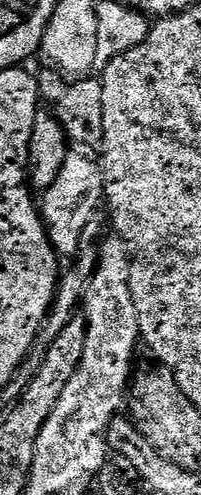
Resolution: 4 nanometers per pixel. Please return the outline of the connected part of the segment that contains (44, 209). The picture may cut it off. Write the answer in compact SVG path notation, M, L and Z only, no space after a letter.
M71 153L59 169L59 177L40 196L39 210L49 235L49 245L58 256L76 256L83 244L81 237L89 222L94 220L97 206L102 206L105 197L105 177L96 158L88 159L85 155Z

